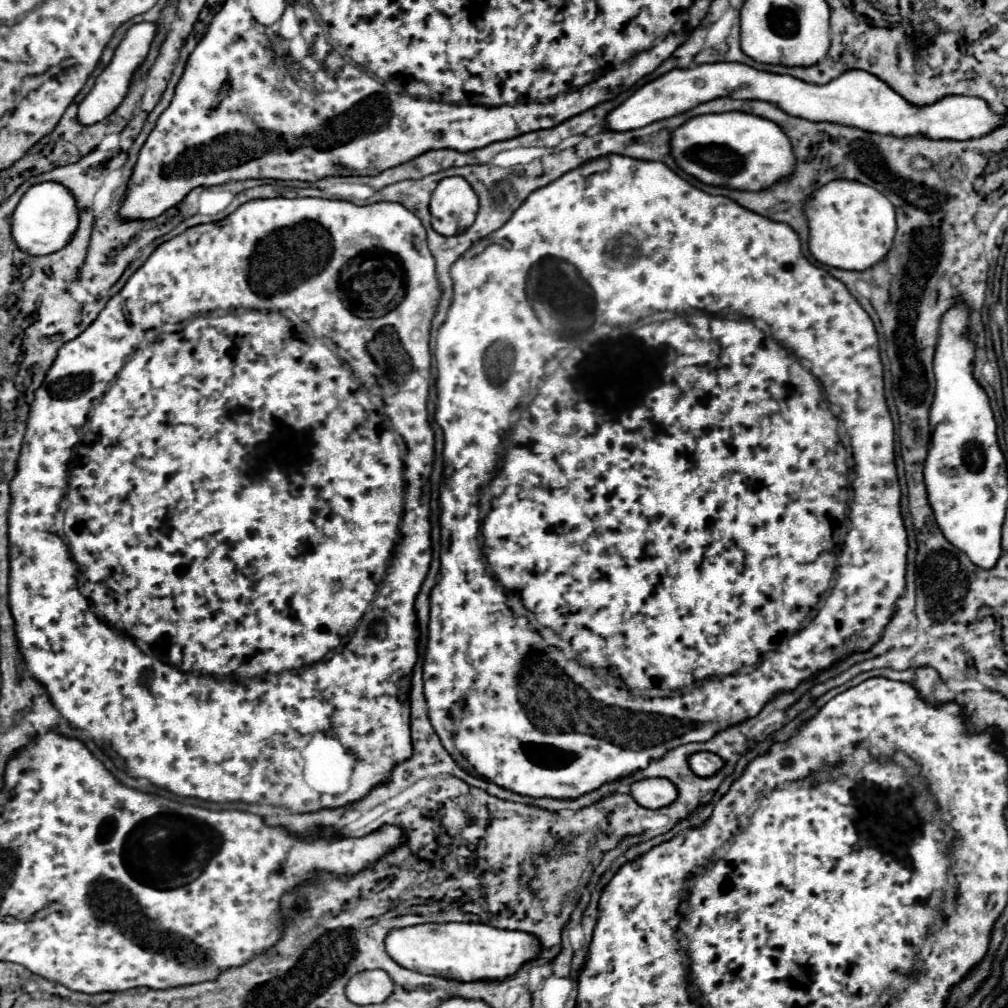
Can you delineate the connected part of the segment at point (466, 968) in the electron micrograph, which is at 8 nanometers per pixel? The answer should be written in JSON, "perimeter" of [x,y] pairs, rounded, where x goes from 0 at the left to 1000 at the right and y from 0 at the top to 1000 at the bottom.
{"perimeter":[[[423,916],[389,924],[383,930],[383,943],[403,961],[468,975],[500,973],[512,967],[518,957],[534,951],[538,939],[532,928],[524,928],[520,924],[502,924],[482,916]]]}

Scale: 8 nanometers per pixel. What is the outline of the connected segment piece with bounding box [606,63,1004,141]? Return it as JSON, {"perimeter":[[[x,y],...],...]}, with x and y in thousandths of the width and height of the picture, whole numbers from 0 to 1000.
{"perimeter":[[[706,63],[706,64],[692,64],[692,66],[685,66],[685,68],[669,68],[645,82],[641,82],[639,86],[635,86],[627,96],[623,96],[615,106],[611,106],[601,122],[607,130],[625,130],[625,128],[633,128],[639,126],[643,122],[655,120],[655,118],[663,118],[669,114],[675,114],[694,102],[706,100],[706,98],[714,98],[714,96],[726,96],[726,98],[754,98],[754,100],[762,100],[766,104],[772,104],[778,112],[786,114],[786,116],[796,116],[802,120],[821,120],[821,122],[831,122],[831,124],[843,124],[855,130],[863,130],[863,132],[875,132],[875,134],[887,134],[887,136],[901,136],[901,134],[919,134],[925,138],[968,138],[974,136],[978,132],[982,132],[986,126],[994,124],[996,114],[988,114],[978,100],[970,98],[970,96],[937,96],[927,104],[921,106],[907,106],[901,100],[897,100],[889,90],[885,90],[877,80],[873,80],[871,76],[859,72],[859,70],[839,70],[837,74],[825,78],[819,84],[804,84],[798,82],[790,76],[784,74],[768,74],[768,72],[760,72],[760,70],[750,70],[742,64],[736,63]]]}

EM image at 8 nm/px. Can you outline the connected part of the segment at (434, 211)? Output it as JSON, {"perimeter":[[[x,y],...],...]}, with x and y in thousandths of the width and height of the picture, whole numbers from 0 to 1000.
{"perimeter":[[[442,176],[435,182],[427,197],[429,225],[437,233],[456,233],[474,211],[474,193],[460,176]]]}

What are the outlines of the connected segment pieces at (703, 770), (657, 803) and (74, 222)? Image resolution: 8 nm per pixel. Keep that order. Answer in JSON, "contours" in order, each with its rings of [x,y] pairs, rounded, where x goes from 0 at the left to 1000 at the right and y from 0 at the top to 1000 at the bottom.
{"contours":[[[[698,745],[698,747],[685,749],[683,759],[692,771],[706,771],[710,765],[714,765],[714,761],[718,761],[718,753]]],[[[639,773],[625,781],[625,789],[641,803],[657,803],[671,795],[671,781],[663,773]]],[[[38,182],[32,184],[26,193],[20,197],[12,213],[12,235],[16,243],[28,253],[50,253],[60,245],[65,245],[71,239],[71,233],[77,225],[75,197],[60,182]]]]}

